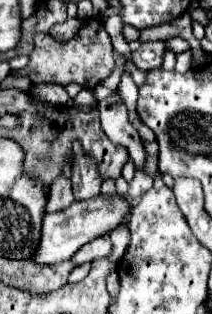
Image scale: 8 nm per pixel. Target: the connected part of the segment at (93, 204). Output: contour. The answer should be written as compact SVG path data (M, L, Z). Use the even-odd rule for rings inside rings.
M98 196L96 200L86 200L86 202L74 202L70 208L64 212L54 212L54 214L44 214L42 220L42 236L38 246L34 248L34 254L28 258L30 262L36 264L58 264L64 260L70 260L70 256L90 240L98 238L100 234L106 234L114 230L120 222L124 222L124 216L128 214L128 202L124 198L102 198Z

